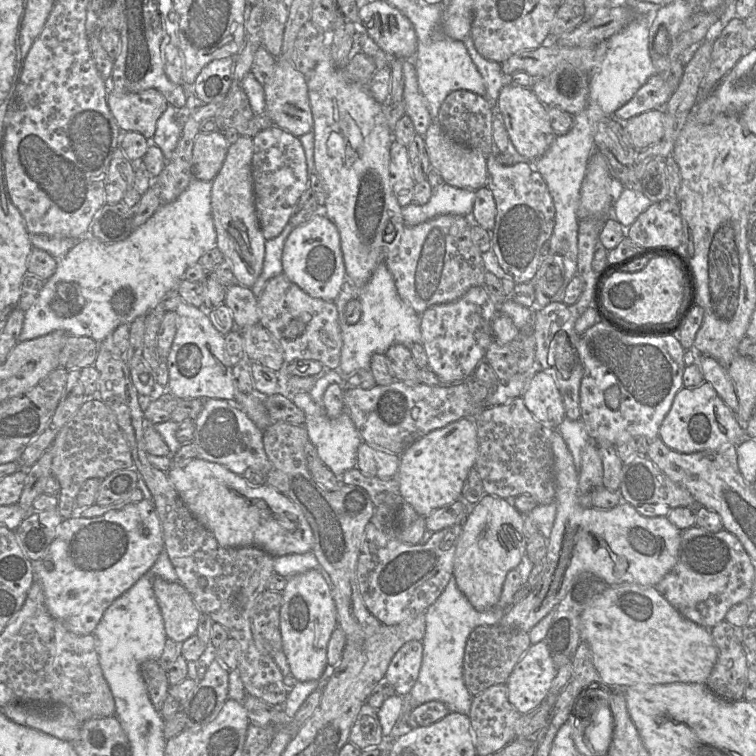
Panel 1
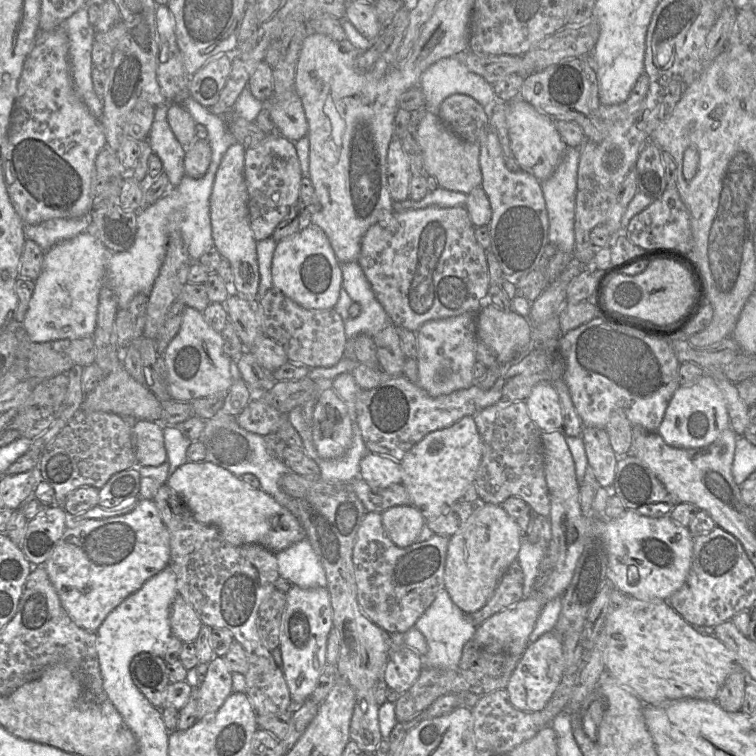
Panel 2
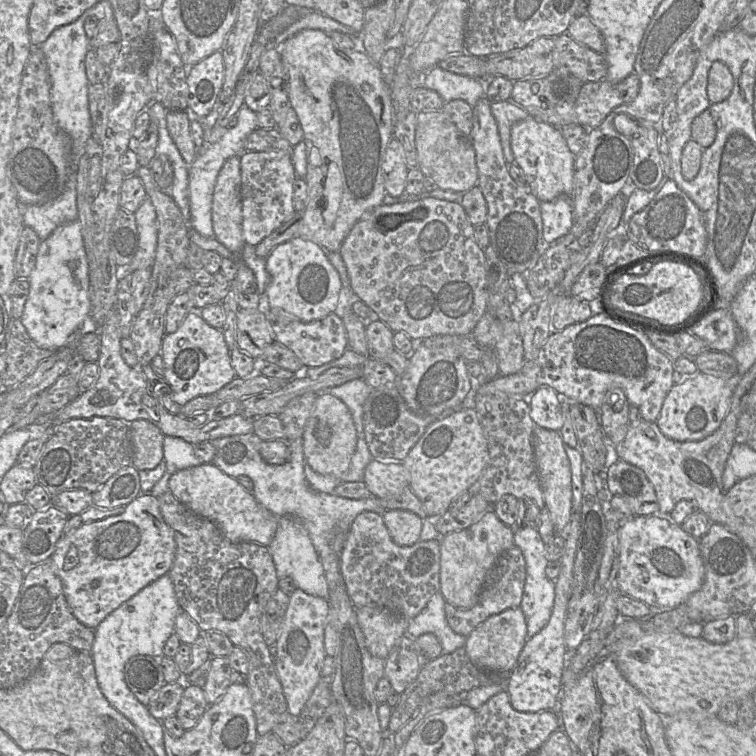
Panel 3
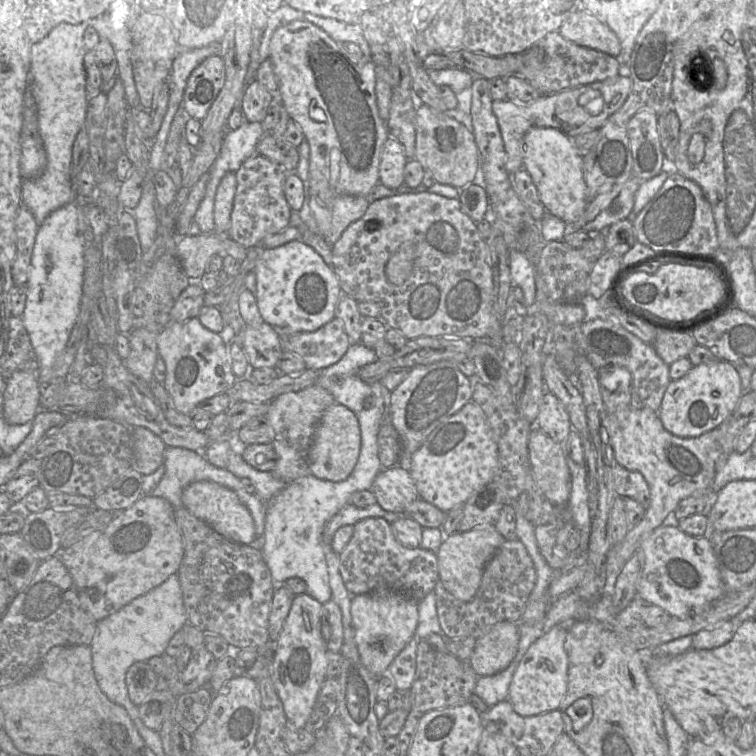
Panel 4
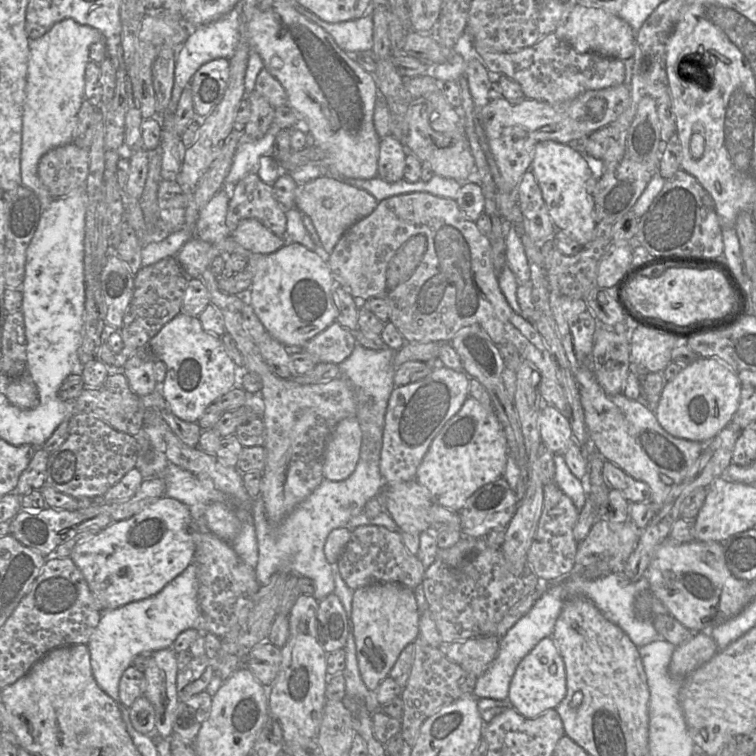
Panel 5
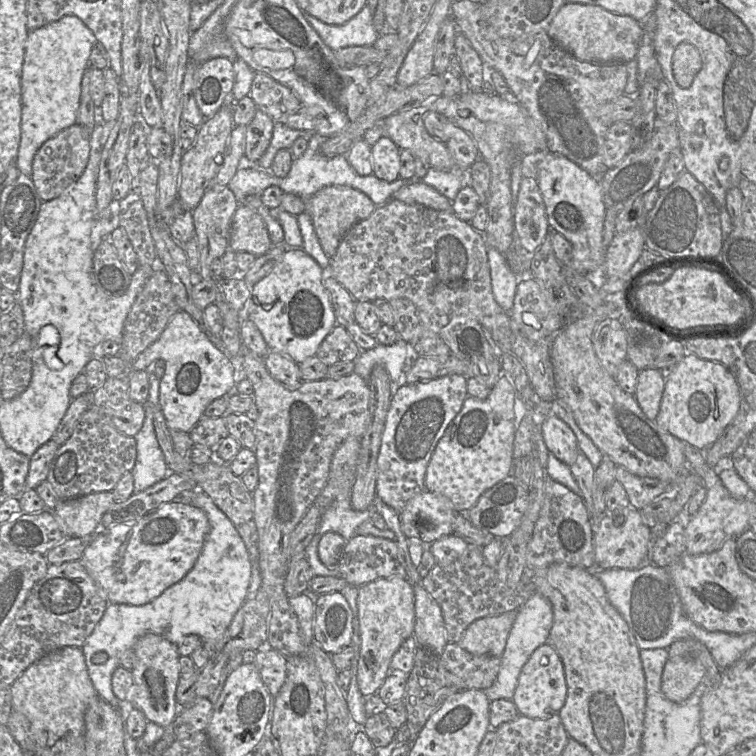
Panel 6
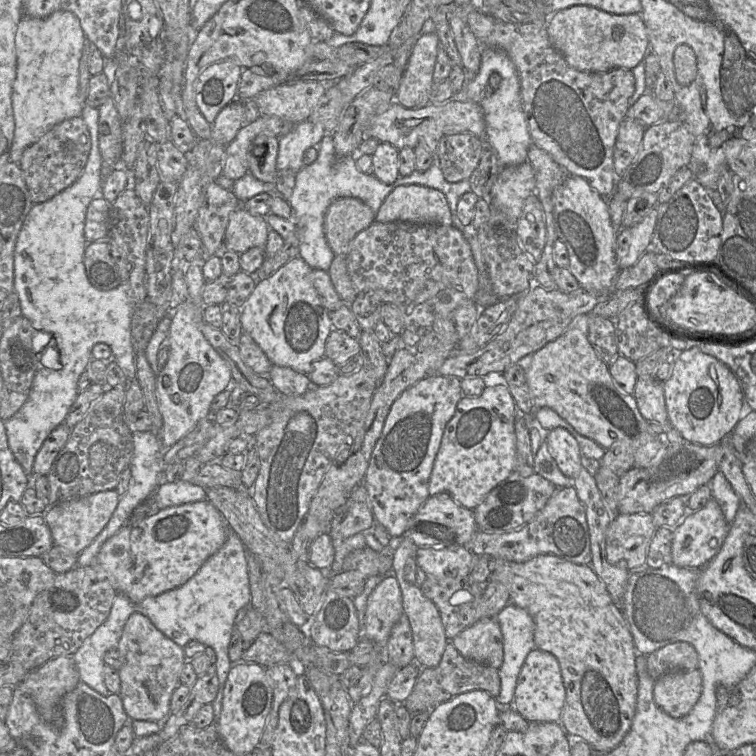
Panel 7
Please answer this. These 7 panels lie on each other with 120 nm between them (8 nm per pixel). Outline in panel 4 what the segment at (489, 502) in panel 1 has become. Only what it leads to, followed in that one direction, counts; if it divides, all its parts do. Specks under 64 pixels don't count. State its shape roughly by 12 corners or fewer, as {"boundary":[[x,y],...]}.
{"boundary":[[495,524],[444,536],[440,582],[471,601],[506,539]]}

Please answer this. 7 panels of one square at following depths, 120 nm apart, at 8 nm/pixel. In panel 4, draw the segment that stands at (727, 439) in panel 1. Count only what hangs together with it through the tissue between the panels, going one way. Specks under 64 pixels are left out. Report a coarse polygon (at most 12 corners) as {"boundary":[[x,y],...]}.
{"boundary":[[693,366],[658,416],[680,438],[718,427],[743,389],[737,366]]}

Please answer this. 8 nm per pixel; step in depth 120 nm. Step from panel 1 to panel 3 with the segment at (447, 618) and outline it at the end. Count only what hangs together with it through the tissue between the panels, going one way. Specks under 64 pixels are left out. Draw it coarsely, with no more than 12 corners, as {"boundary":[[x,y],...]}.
{"boundary":[[435,593],[409,620],[413,639],[434,634],[443,654],[464,647],[467,637],[455,633],[445,615],[446,600]]}

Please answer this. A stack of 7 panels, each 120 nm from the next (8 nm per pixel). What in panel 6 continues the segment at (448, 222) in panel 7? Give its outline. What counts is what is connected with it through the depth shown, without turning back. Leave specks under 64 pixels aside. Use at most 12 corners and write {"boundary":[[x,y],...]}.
{"boundary":[[423,183],[404,186],[392,198],[452,212],[452,202]]}

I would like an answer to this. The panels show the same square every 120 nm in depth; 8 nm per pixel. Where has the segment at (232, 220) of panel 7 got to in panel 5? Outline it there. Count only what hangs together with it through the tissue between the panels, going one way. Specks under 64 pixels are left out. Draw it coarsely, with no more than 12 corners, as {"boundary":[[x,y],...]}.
{"boundary":[[256,219],[230,236],[245,250],[272,254],[287,243]]}

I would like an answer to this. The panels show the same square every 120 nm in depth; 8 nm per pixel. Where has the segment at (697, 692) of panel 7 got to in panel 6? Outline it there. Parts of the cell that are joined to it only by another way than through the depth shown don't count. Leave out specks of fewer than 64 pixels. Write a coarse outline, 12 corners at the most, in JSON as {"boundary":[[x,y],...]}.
{"boundary":[[669,657],[661,691],[681,703],[705,676],[693,657]]}

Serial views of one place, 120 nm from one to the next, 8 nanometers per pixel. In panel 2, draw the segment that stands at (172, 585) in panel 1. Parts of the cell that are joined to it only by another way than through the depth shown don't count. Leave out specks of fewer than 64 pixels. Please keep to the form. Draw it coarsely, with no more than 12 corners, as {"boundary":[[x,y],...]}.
{"boundary":[[180,595],[170,615],[172,635],[194,642],[203,623]]}

